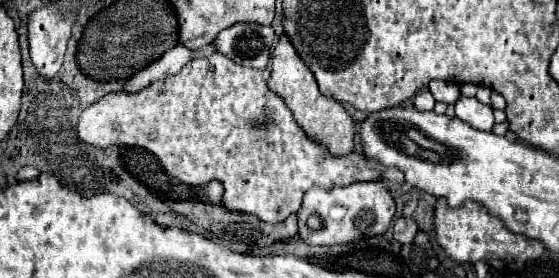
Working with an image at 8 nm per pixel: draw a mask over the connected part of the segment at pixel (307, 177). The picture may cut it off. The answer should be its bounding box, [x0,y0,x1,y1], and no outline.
[77,53,405,223]

